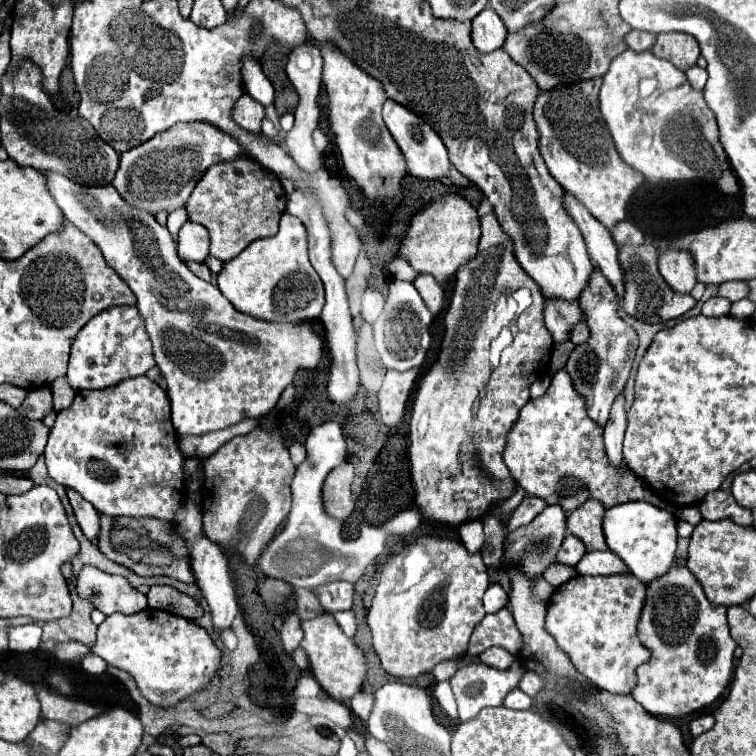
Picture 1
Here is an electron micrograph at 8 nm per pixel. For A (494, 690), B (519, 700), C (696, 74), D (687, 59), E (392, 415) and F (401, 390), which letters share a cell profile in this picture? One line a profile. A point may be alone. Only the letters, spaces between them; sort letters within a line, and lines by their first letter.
A
B
C
D
E F

